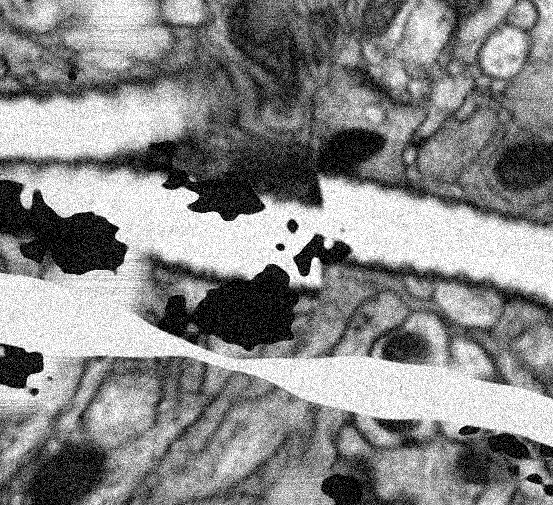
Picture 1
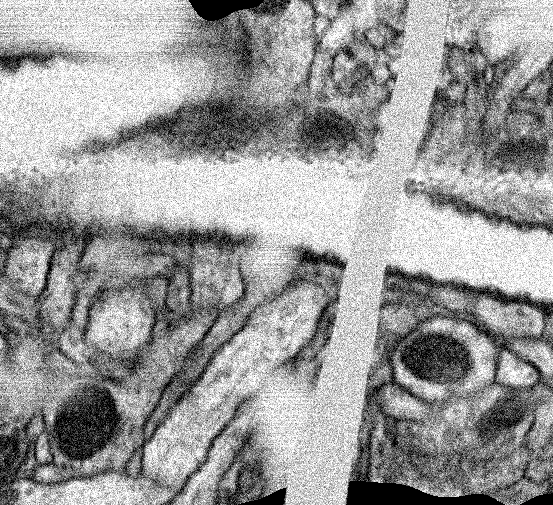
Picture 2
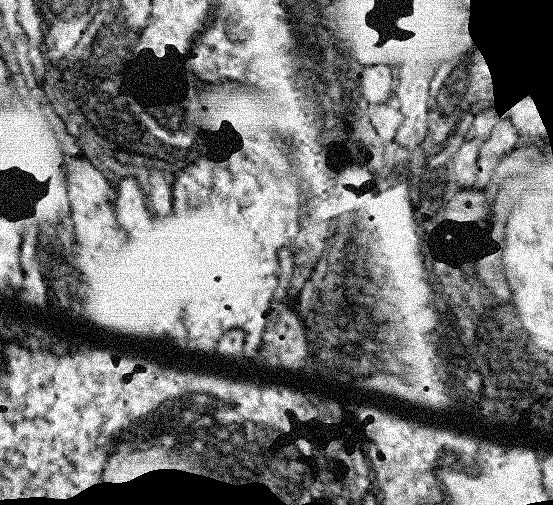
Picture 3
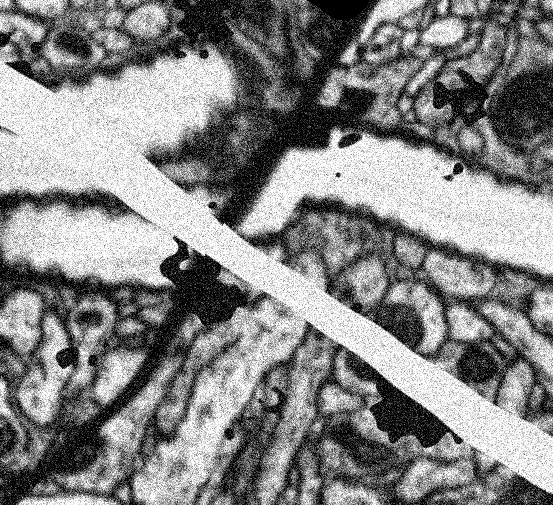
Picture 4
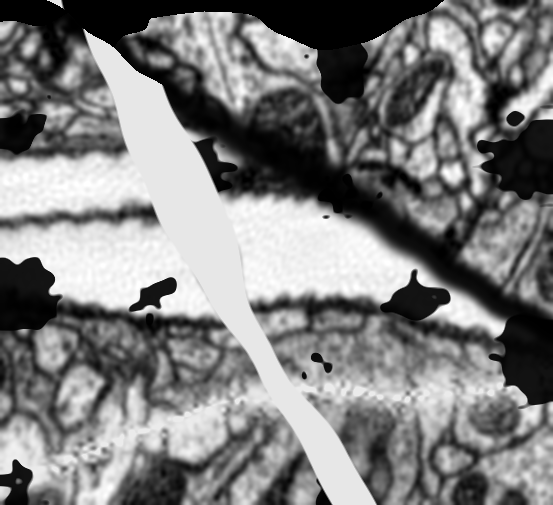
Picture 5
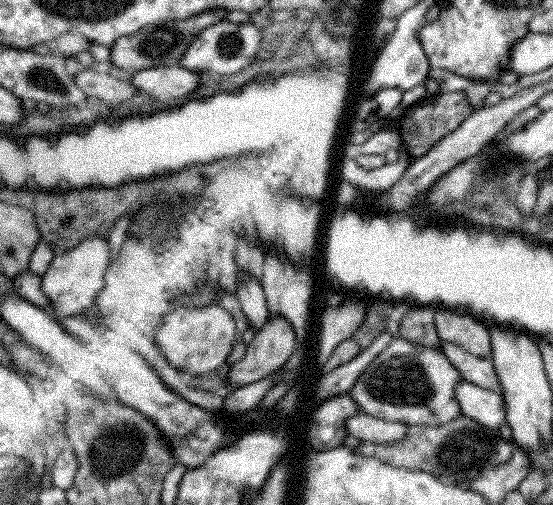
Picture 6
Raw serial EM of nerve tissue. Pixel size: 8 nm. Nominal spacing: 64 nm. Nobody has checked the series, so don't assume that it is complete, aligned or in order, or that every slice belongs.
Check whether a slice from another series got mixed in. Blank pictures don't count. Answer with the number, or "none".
3

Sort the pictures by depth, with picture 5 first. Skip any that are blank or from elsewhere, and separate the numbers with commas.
5, 1, 4, 2, 6

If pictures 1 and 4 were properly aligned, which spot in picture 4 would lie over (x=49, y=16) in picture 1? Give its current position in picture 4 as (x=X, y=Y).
(x=61, y=0)

